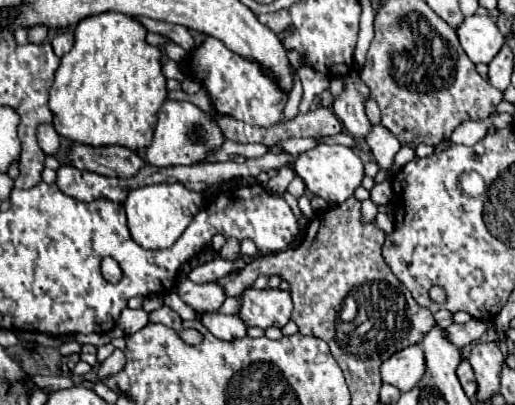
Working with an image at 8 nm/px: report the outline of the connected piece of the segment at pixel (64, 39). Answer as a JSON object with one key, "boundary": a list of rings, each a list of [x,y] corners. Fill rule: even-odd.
{"boundary":[[[71,31],[59,33],[59,35],[51,41],[51,45],[53,45],[55,55],[57,55],[57,57],[63,57],[63,55],[65,55],[67,51],[71,51],[71,47],[73,47],[73,33],[71,33]]]}

